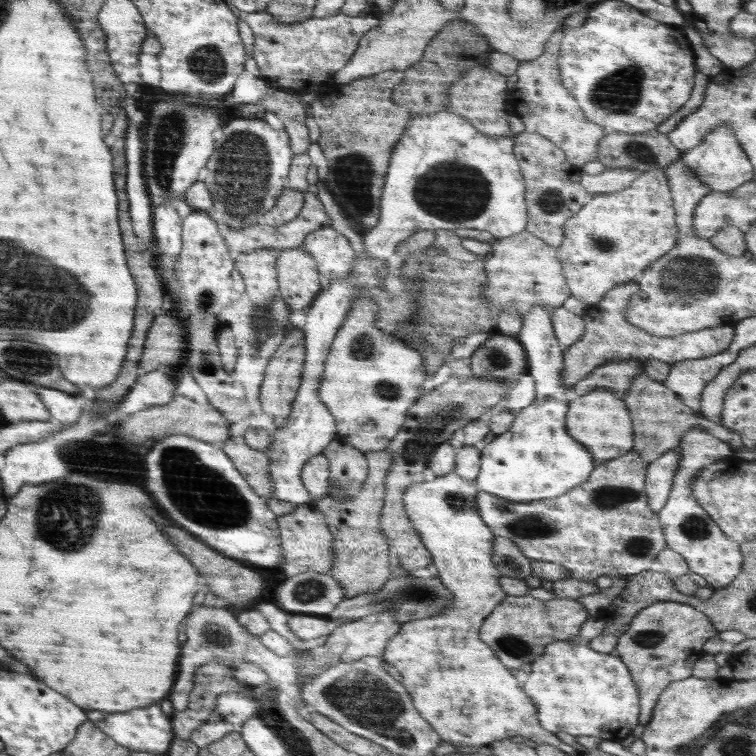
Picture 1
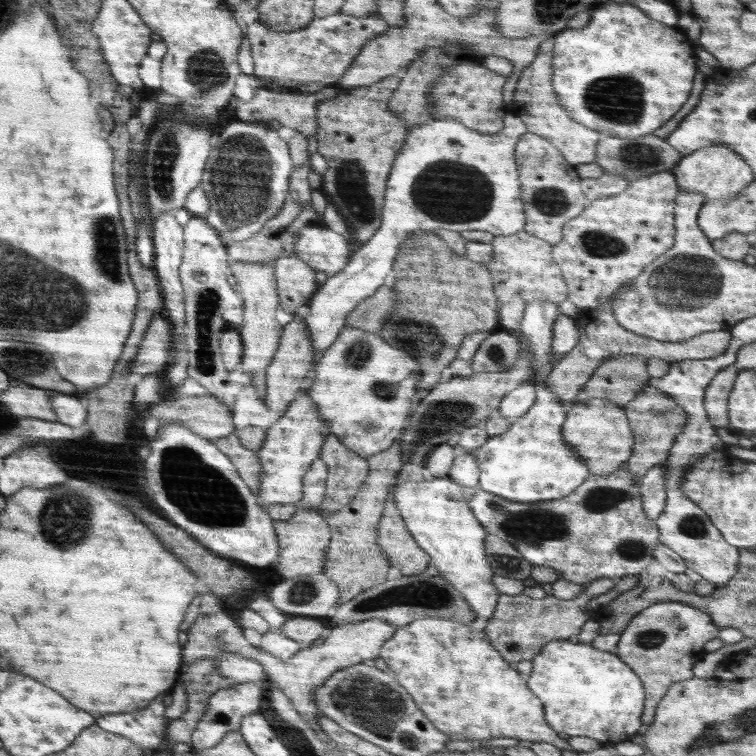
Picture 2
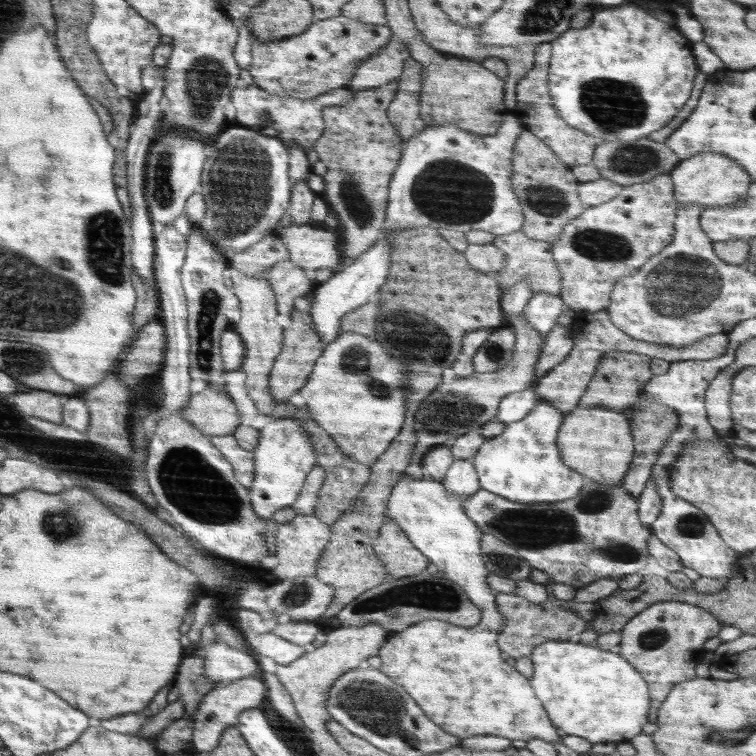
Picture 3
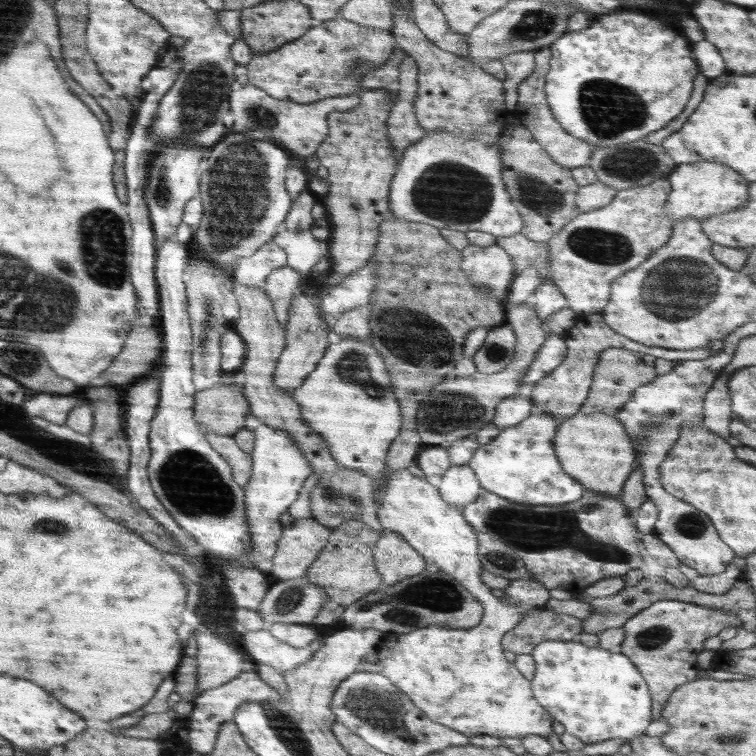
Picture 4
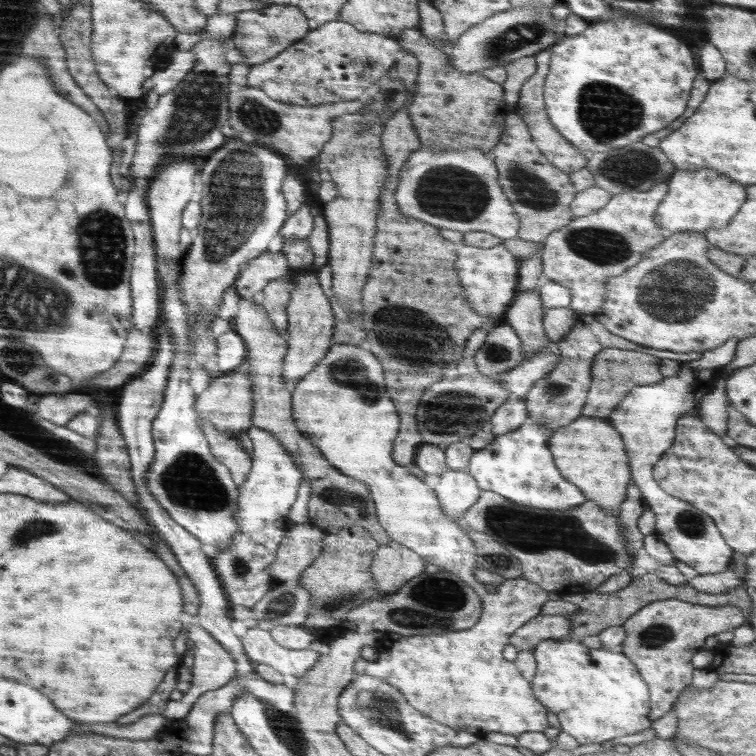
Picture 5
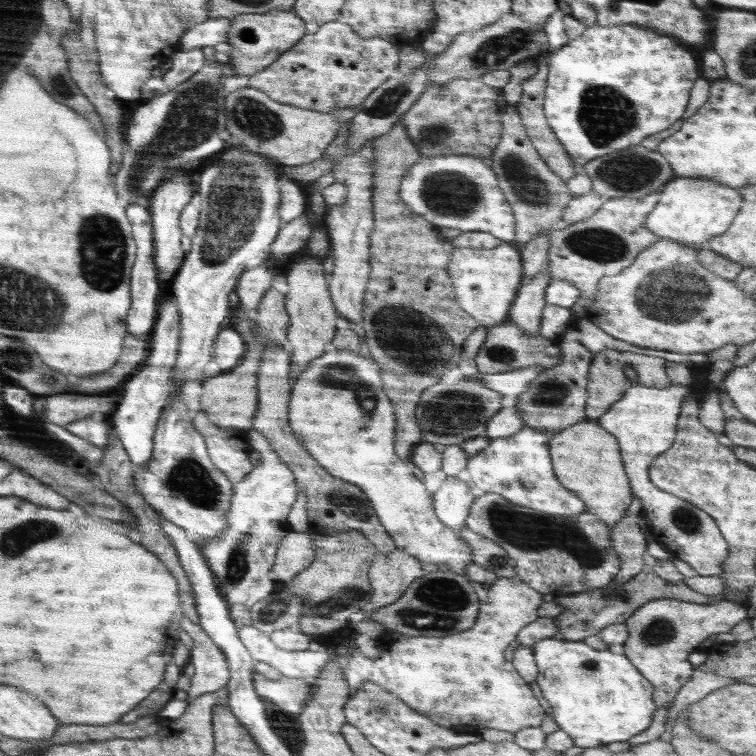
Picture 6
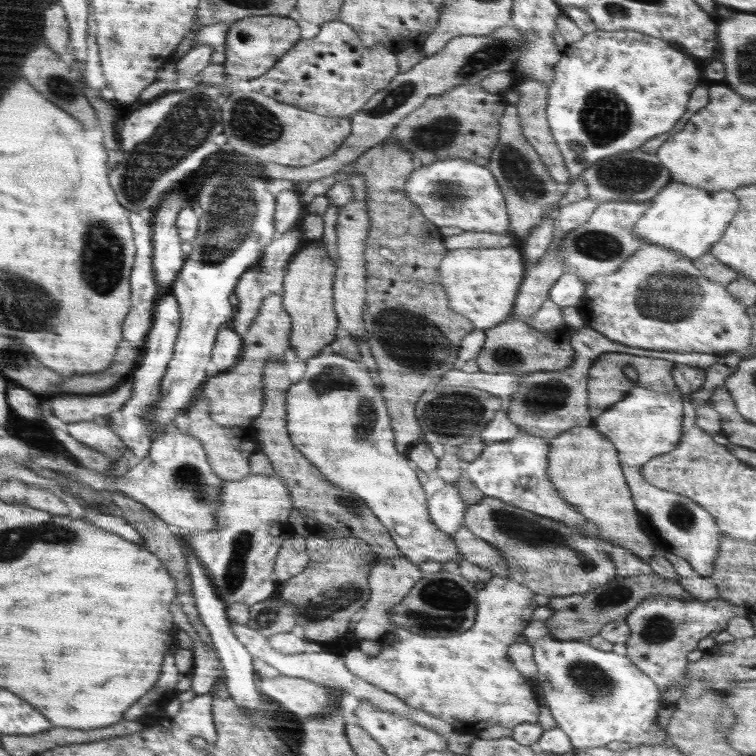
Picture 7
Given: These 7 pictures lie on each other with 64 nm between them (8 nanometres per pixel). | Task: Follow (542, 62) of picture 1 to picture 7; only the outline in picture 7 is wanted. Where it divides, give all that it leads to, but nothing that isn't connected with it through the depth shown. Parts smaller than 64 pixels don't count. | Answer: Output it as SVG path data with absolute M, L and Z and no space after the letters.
M536 80L520 82L520 100L515 104L522 134L539 154L542 164L558 183L568 182L568 168L552 136L546 114L547 89Z

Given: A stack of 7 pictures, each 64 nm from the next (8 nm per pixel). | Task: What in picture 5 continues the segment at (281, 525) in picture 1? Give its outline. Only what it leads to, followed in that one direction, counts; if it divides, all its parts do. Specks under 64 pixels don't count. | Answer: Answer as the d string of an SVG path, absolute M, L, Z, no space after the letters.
M308 521L296 524L284 534L269 570L278 581L296 581L320 555L326 534Z

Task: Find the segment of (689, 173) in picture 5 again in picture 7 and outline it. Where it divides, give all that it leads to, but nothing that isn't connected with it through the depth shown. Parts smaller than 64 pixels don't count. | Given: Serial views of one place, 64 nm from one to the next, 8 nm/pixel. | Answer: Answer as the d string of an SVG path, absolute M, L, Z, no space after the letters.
M670 180L652 199L650 207L642 213L636 226L632 227L632 234L646 246L666 248L694 261L710 253L712 244L720 240L739 208L734 191L708 192L704 188L692 188L688 184Z

